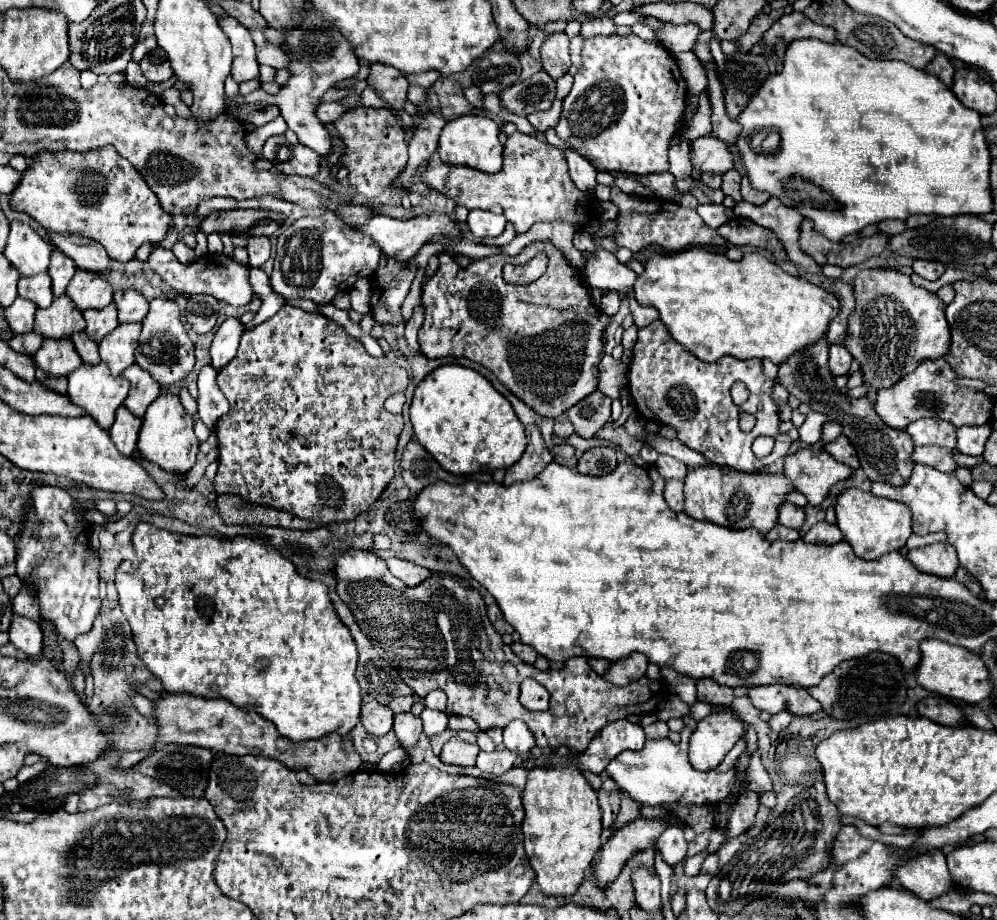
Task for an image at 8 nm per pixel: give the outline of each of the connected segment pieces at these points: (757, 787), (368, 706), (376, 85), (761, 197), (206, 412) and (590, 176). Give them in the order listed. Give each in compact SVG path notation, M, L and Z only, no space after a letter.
M758 752L750 756L750 764L746 768L746 784L752 792L762 794L762 792L772 792L772 780L768 776L768 772L764 770Z
M370 694L362 698L362 726L368 730L372 736L384 736L386 732L392 730L392 718L394 712L388 706L382 706L376 702Z
M370 64L370 74L366 82L382 100L386 100L392 106L392 110L404 108L408 80L402 72L386 64Z
M742 176L742 198L744 198L746 202L750 202L750 204L764 204L770 196L768 196L768 192L754 190L754 188L750 186L748 176Z
M204 366L198 374L198 418L210 428L216 428L218 418L222 418L228 410L230 404L226 396L220 392L216 384L216 372L212 366Z
M566 150L564 156L566 156L566 162L568 162L572 182L580 190L594 194L594 188L596 188L596 170L594 170L594 166L590 166L576 150Z

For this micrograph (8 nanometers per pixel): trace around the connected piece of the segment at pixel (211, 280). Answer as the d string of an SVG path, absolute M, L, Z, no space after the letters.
M152 248L152 254L148 258L148 266L168 286L172 286L174 290L178 290L182 294L208 294L208 296L214 296L216 300L232 304L232 306L246 306L254 296L254 290L248 282L248 268L234 262L232 258L226 258L224 254L218 254L218 264L216 264L216 256L202 256L194 264L184 266L176 260L176 256L170 250Z

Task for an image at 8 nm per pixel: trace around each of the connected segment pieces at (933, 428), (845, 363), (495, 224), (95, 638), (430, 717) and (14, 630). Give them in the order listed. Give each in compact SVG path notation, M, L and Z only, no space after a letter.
M916 420L906 428L906 432L912 436L916 446L936 444L944 448L956 448L956 428L946 420Z
M832 344L830 346L830 374L844 376L848 374L850 364L852 364L850 352L842 344Z
M472 210L468 216L468 228L474 236L486 238L486 236L500 236L504 232L506 218L500 214L484 212L484 210Z
M96 616L94 628L92 628L88 634L78 636L78 640L76 640L76 648L78 648L80 658L82 658L80 668L82 668L84 674L86 674L86 670L88 670L88 668L86 668L86 662L90 662L90 658L92 658L92 654L94 654L94 650L96 650L96 646L98 646L100 640L102 640L102 622L100 622L100 616Z
M426 708L422 714L420 714L422 722L424 722L424 734L426 736L434 736L434 734L440 734L446 730L446 722L448 722L448 716L438 712L438 710L430 710Z
M14 614L12 616L12 624L10 624L10 642L22 650L26 656L38 656L42 650L42 630L38 626L38 622Z

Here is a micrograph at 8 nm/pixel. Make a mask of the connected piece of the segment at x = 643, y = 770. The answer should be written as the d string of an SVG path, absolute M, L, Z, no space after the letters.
M684 726L682 730L682 742L674 746L668 738L666 740L646 740L644 748L638 752L622 752L616 756L608 768L606 774L636 802L644 806L660 806L660 804L682 804L682 806L714 806L724 802L736 784L736 760L744 752L746 742L740 740L724 758L724 762L710 772L698 772L692 768L688 760L688 742L692 736L692 730Z

